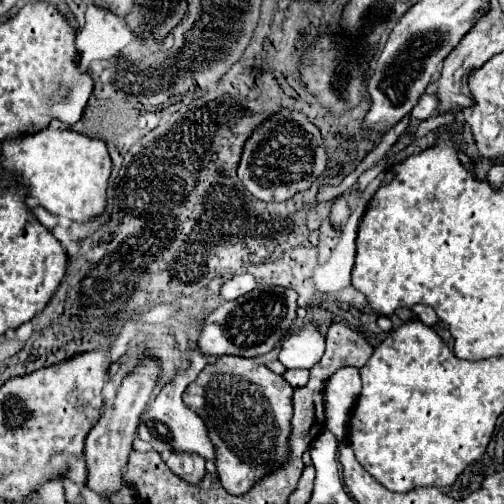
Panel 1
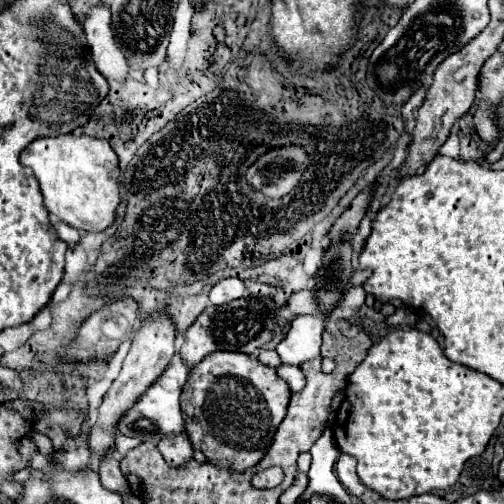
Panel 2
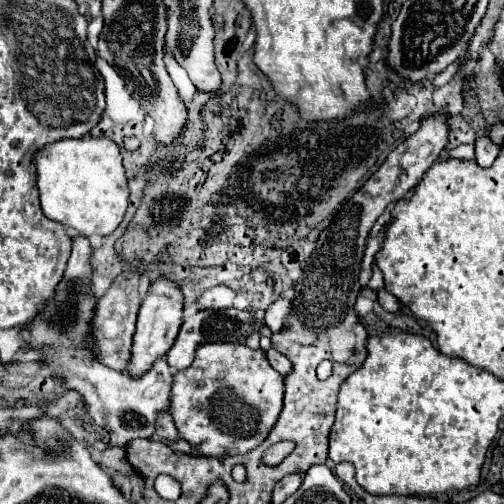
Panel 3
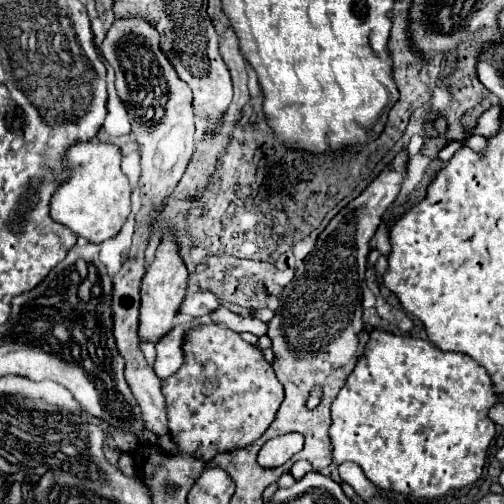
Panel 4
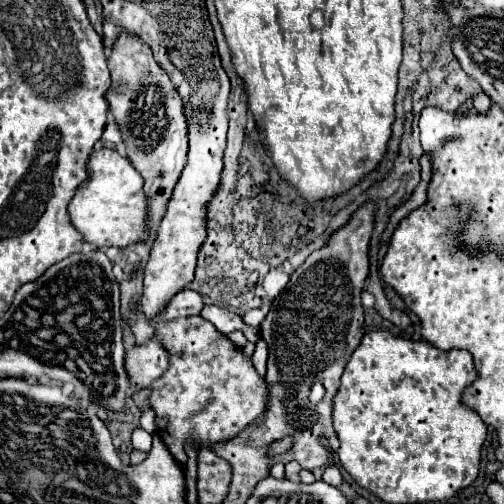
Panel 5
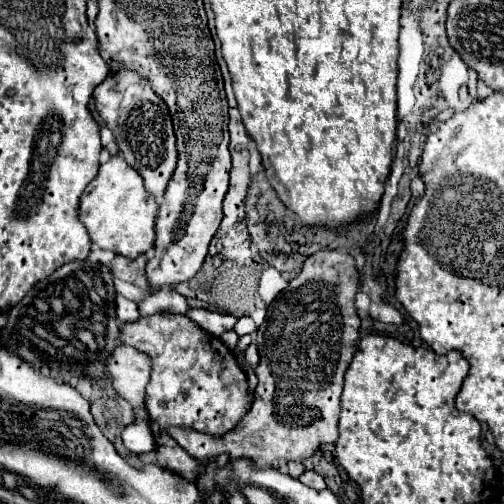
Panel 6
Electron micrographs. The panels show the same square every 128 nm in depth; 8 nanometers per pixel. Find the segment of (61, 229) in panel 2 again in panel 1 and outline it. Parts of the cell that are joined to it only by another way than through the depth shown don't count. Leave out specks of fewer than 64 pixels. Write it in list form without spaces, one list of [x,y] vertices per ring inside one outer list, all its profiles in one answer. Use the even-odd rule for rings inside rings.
[[[36,208],[34,212],[36,212],[38,220],[40,220],[48,230],[52,230],[52,228],[56,228],[56,226],[58,226],[58,218],[56,218],[56,216],[52,216],[48,210],[44,210],[44,208]]]

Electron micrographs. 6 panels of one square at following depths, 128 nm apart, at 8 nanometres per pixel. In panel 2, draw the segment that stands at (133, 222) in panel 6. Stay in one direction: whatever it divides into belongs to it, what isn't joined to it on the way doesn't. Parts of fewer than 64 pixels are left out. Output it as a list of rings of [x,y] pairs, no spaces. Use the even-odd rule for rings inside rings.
[[[62,134],[62,136],[38,138],[22,152],[20,162],[34,170],[34,176],[40,182],[40,190],[44,196],[44,206],[60,222],[66,222],[86,232],[102,232],[114,224],[116,208],[120,204],[120,186],[118,186],[120,168],[118,168],[118,156],[108,140],[90,138],[86,134]]]

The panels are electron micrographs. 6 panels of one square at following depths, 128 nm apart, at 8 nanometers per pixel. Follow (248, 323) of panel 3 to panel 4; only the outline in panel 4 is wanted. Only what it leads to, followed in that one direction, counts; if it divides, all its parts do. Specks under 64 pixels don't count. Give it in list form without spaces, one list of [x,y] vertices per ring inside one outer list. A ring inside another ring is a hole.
[[[194,318],[192,322],[180,324],[176,328],[172,328],[172,332],[168,332],[168,336],[162,336],[156,342],[156,360],[154,360],[154,372],[158,378],[166,378],[172,376],[184,362],[184,354],[182,354],[182,340],[184,340],[184,332],[190,330],[192,326],[198,324],[206,324],[206,318]]]

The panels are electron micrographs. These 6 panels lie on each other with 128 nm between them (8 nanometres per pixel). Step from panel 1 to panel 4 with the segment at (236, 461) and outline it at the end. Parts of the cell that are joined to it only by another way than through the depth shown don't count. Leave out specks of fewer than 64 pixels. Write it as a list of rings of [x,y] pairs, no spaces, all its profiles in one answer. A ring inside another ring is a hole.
[[[198,324],[184,334],[182,352],[184,364],[180,366],[180,370],[176,370],[174,376],[162,380],[162,394],[166,398],[168,412],[168,430],[178,450],[192,454],[200,460],[212,460],[220,452],[244,448],[246,444],[258,440],[272,424],[284,398],[282,384],[278,382],[272,364],[264,360],[262,350],[244,342],[234,330],[218,324]]]

